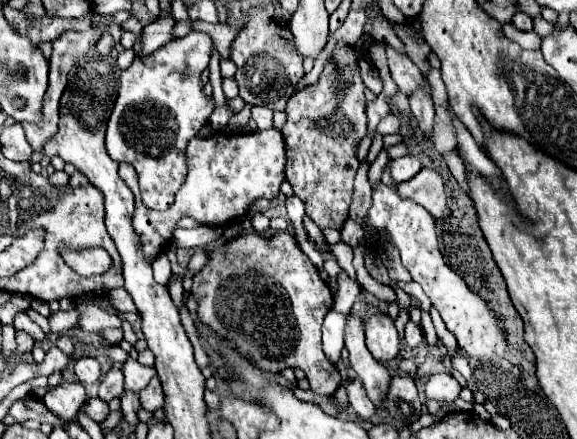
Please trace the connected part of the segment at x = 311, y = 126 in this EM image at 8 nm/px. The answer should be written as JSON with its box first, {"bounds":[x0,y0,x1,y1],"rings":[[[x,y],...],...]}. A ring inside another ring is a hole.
{"bounds":[282,42,366,230],"rings":[[[338,42],[318,82],[292,94],[286,104],[286,124],[282,128],[282,136],[286,142],[284,174],[294,194],[304,202],[306,214],[322,230],[340,230],[348,220],[354,176],[360,166],[356,148],[366,136],[364,84],[352,46]]]}

